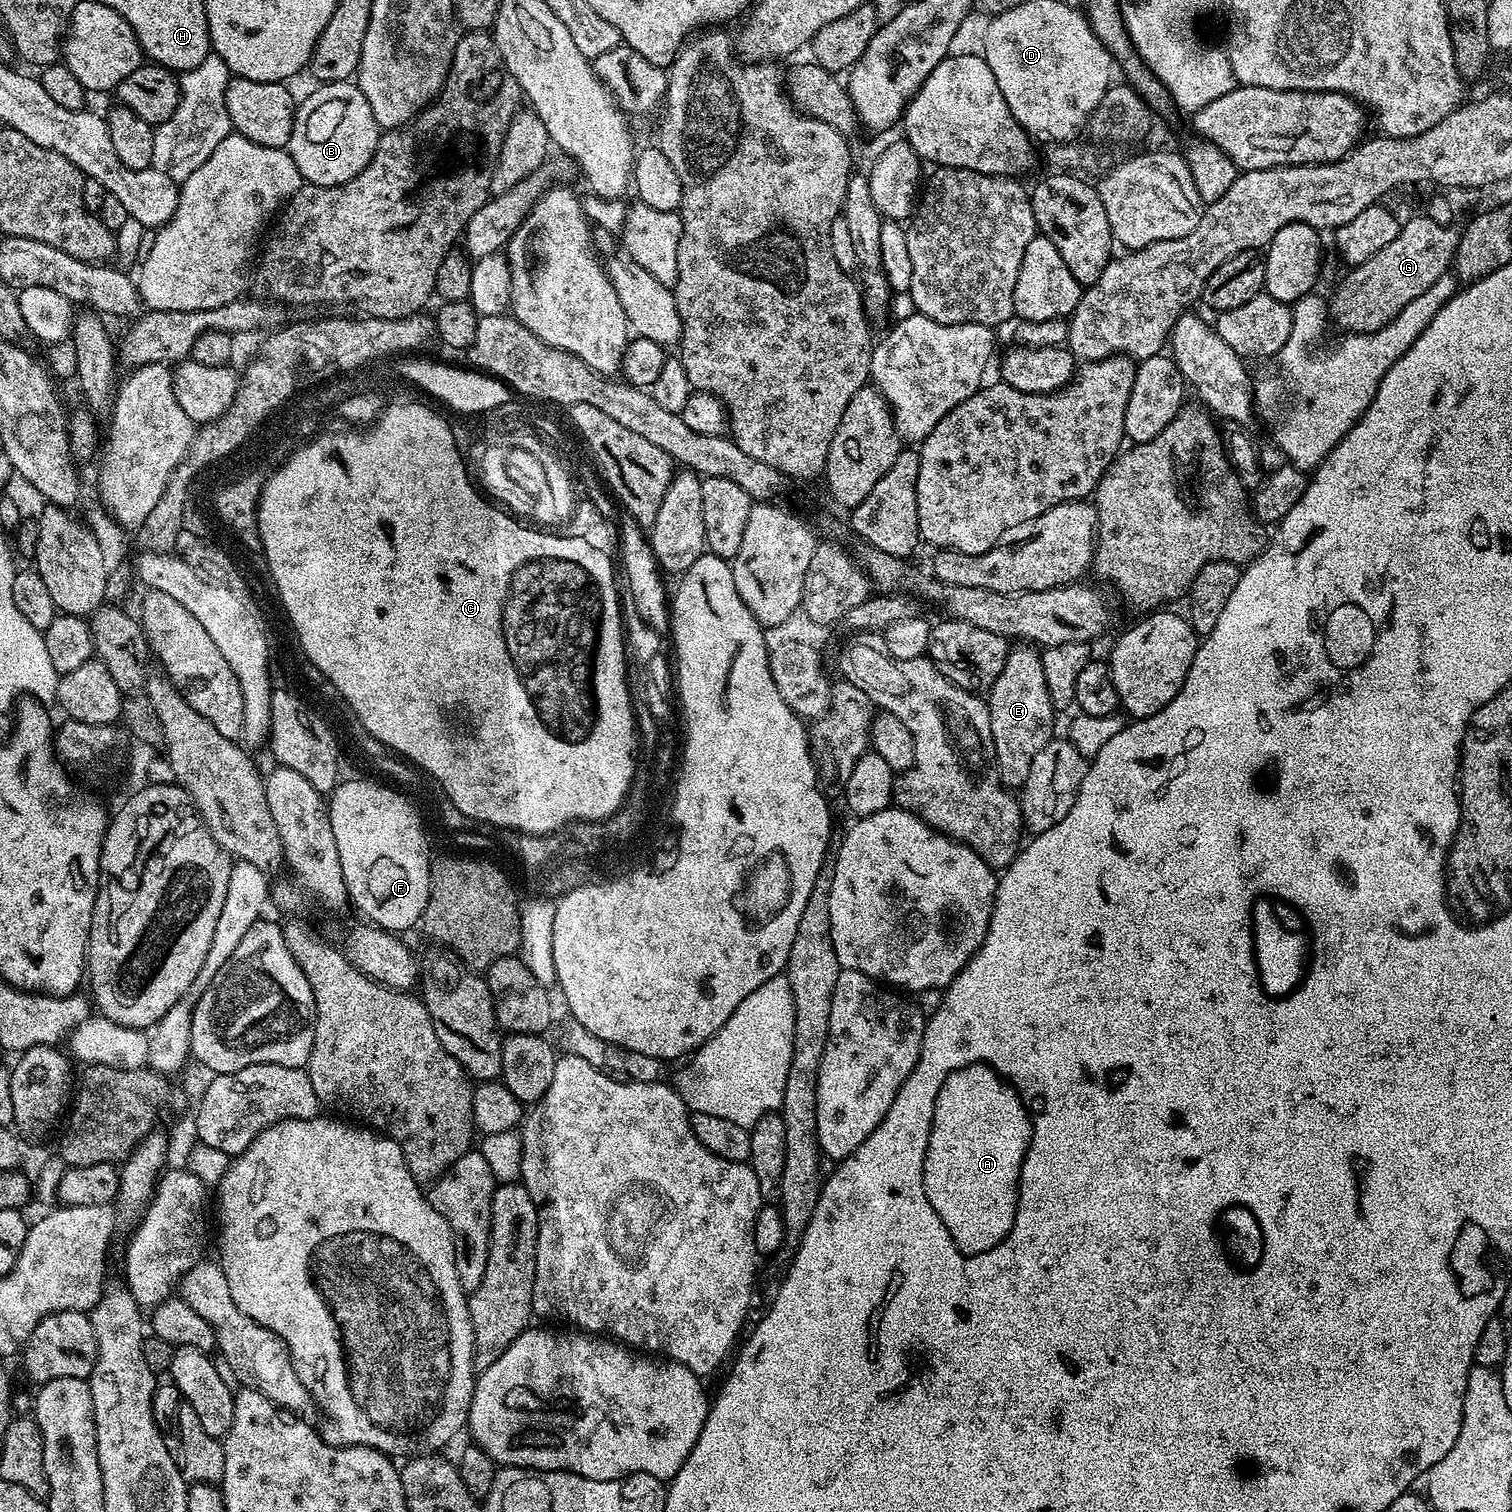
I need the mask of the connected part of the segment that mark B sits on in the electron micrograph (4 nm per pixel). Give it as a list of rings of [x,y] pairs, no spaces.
[[[347,80],[321,83],[296,110],[294,130],[286,151],[298,166],[301,181],[318,186],[338,186],[350,182],[374,158],[382,129],[366,102],[359,84]]]

